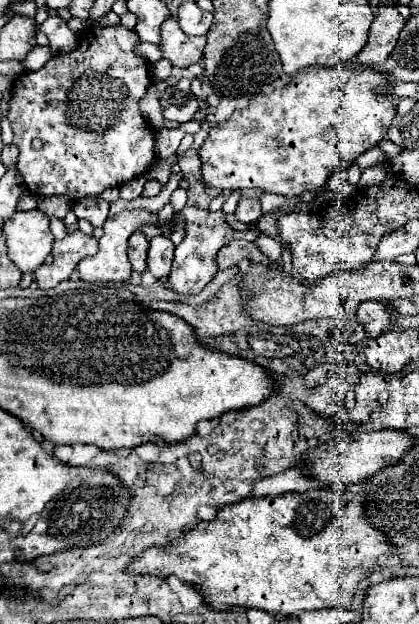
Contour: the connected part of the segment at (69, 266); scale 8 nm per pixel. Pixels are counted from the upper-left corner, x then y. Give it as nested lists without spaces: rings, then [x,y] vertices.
[[[68,231],[68,235],[62,241],[54,241],[52,263],[40,265],[36,269],[34,277],[38,287],[40,289],[56,287],[60,281],[70,277],[80,259],[94,255],[96,251],[98,251],[98,241],[92,235],[86,235],[82,231]]]

